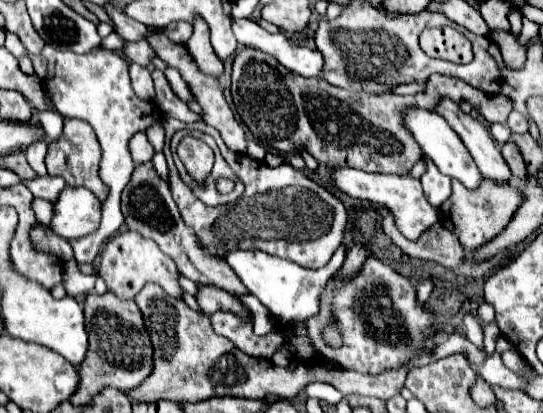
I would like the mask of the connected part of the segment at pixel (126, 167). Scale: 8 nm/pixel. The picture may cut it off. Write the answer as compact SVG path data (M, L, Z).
M44 46L42 50L44 58L48 60L48 76L46 76L46 92L52 100L54 108L64 118L78 118L88 122L100 142L102 152L106 154L106 164L100 164L100 178L110 188L108 198L102 202L102 220L98 230L92 232L92 236L82 236L70 240L70 246L74 250L76 262L94 262L94 258L100 252L100 246L106 242L108 236L118 232L124 224L124 216L120 212L120 194L124 186L130 180L130 174L134 170L134 160L128 150L128 140L136 132L144 132L148 126L158 122L162 114L154 104L146 104L140 100L132 86L128 76L128 60L120 52L94 48L88 54L74 54L74 52L62 52L50 46Z

